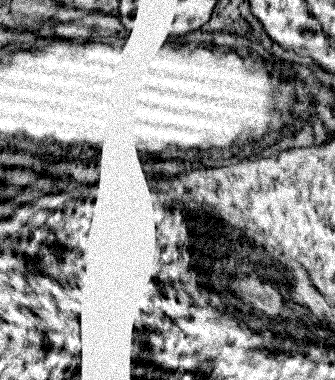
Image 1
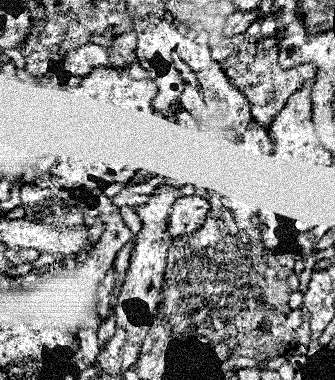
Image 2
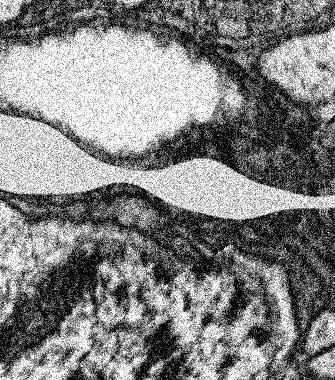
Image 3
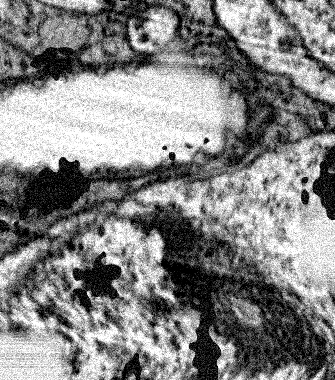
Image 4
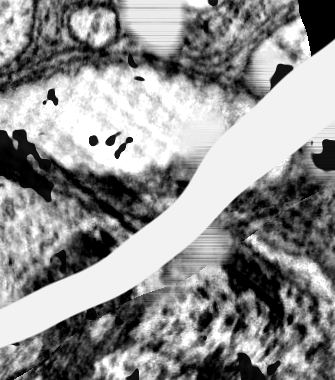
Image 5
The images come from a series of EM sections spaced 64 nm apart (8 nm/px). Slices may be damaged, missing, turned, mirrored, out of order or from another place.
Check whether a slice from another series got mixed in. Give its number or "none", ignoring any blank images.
2

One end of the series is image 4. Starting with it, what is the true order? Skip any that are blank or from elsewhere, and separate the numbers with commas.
4, 1, 5, 3

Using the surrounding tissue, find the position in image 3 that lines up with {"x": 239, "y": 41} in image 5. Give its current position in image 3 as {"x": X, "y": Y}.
{"x": 263, "y": 30}

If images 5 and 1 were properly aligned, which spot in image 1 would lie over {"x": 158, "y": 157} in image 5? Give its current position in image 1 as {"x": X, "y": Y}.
{"x": 97, "y": 130}

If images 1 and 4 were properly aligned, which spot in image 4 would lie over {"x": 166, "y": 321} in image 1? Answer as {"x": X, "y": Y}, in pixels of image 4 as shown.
{"x": 153, "y": 339}

